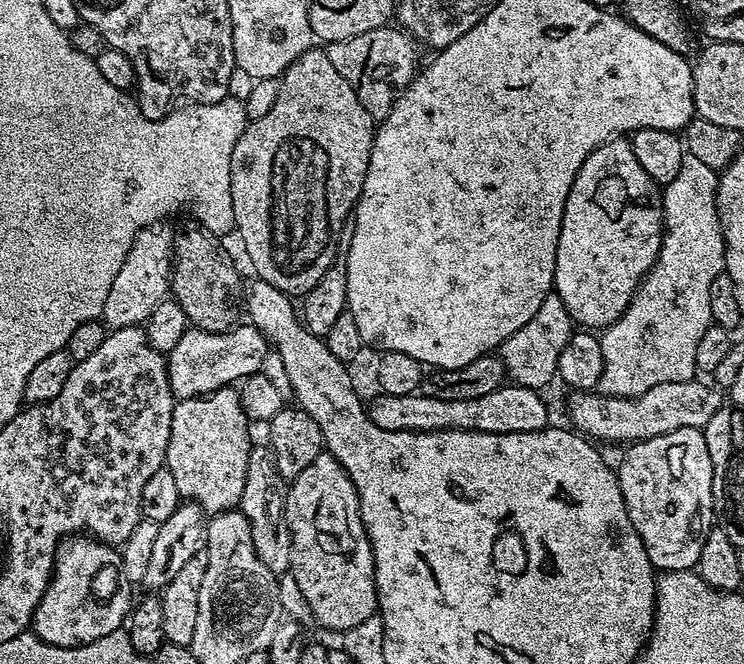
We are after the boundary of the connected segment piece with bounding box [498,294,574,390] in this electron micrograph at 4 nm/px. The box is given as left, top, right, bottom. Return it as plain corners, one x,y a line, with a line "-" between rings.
549,294
542,306
538,306
538,314
534,314
534,318
530,318
522,330
514,330
514,334
510,334
510,338
503,340
499,346
498,355
504,364
507,379
521,388
544,390
556,376
558,354
572,337
573,331
574,325
566,306
562,306
562,298

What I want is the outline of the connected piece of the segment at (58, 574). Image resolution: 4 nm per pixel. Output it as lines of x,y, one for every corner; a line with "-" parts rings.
88,534
69,535
56,546
56,565
52,567
52,580
32,615
31,631
42,642
54,646
77,648
90,642
98,642
98,638
106,638
106,634
114,634
125,627
134,603
132,592
133,585
128,583
120,565
119,551
113,545
103,544

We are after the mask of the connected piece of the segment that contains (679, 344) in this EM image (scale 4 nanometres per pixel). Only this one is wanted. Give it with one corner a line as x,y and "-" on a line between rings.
664,220
664,237
654,266
636,287
627,310
599,333
604,363
598,385
601,393
606,396
640,396
658,383
691,380
697,375
694,353
698,350
698,338
702,338
712,318
710,282
724,272
723,259
718,255
723,239
720,223
696,227
679,224
676,220

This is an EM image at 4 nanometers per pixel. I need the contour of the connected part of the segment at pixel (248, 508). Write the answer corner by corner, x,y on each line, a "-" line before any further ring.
264,444
253,445
248,451
246,481
238,506
251,526
251,540
259,561
277,576
289,571
290,538
287,525
283,521
286,496
286,482
273,464
271,449

